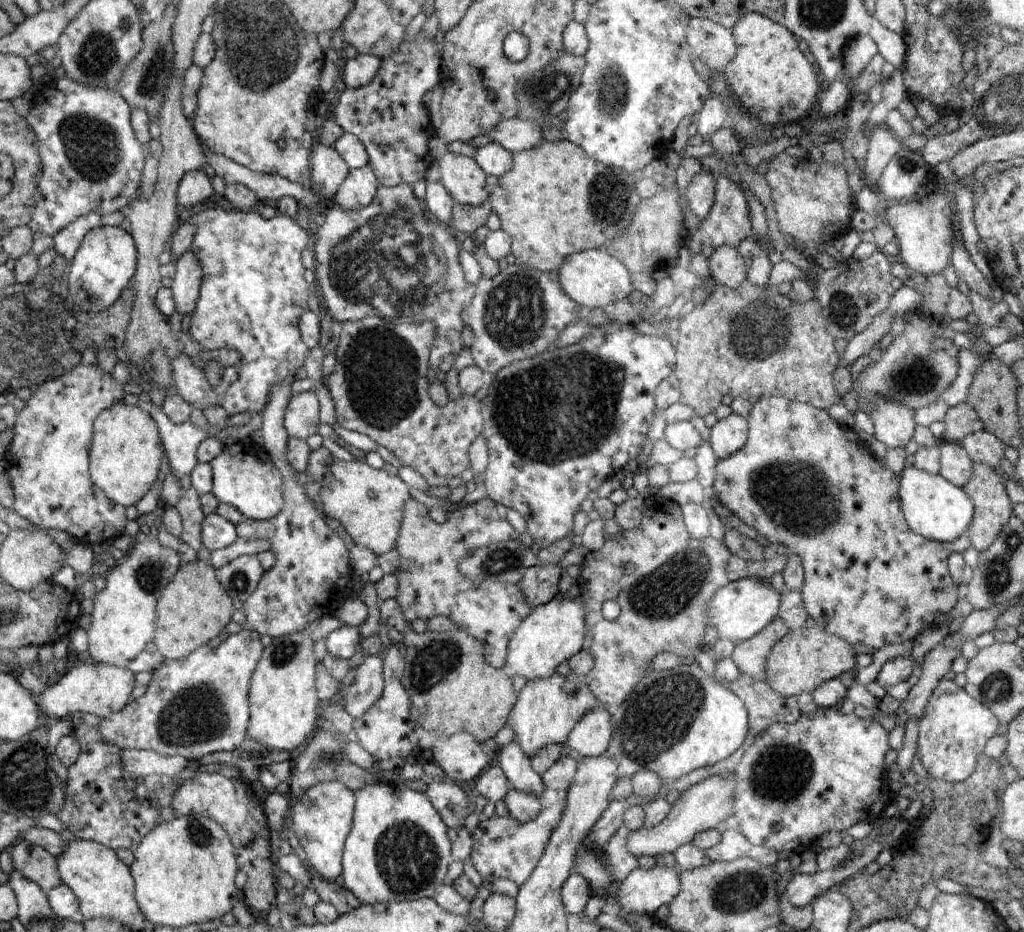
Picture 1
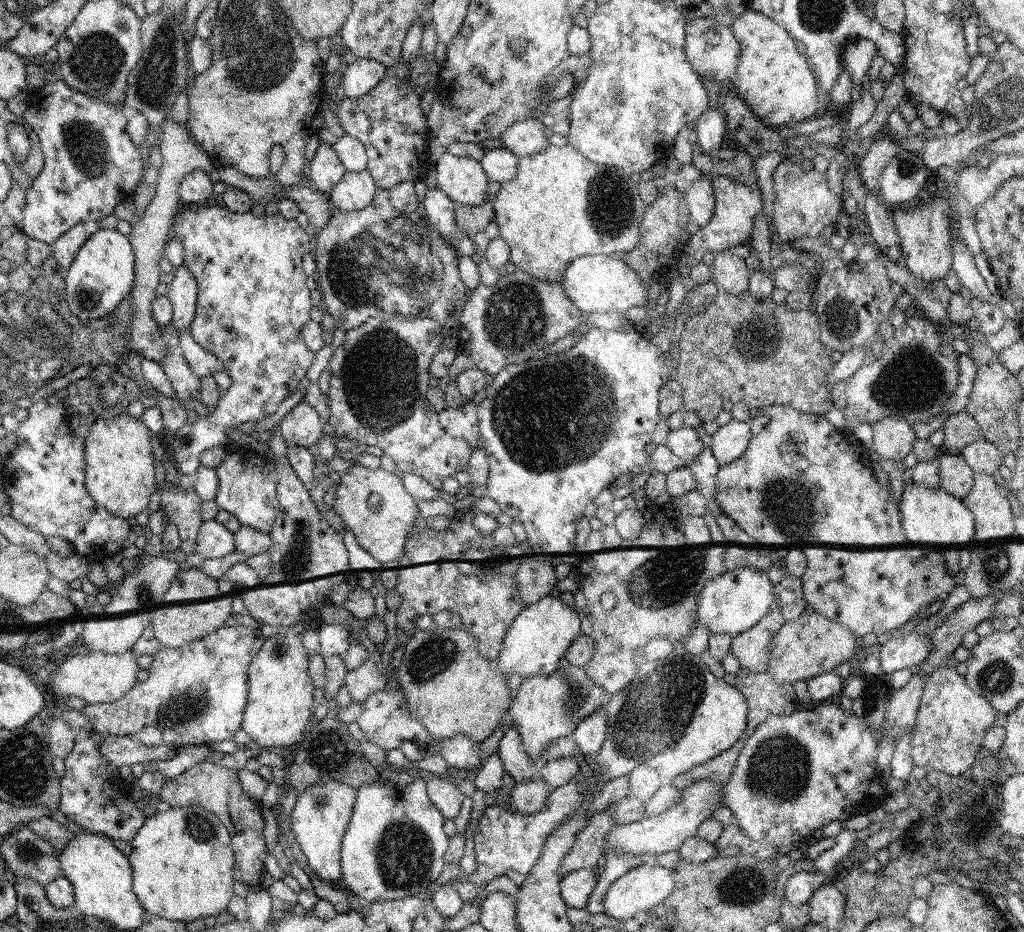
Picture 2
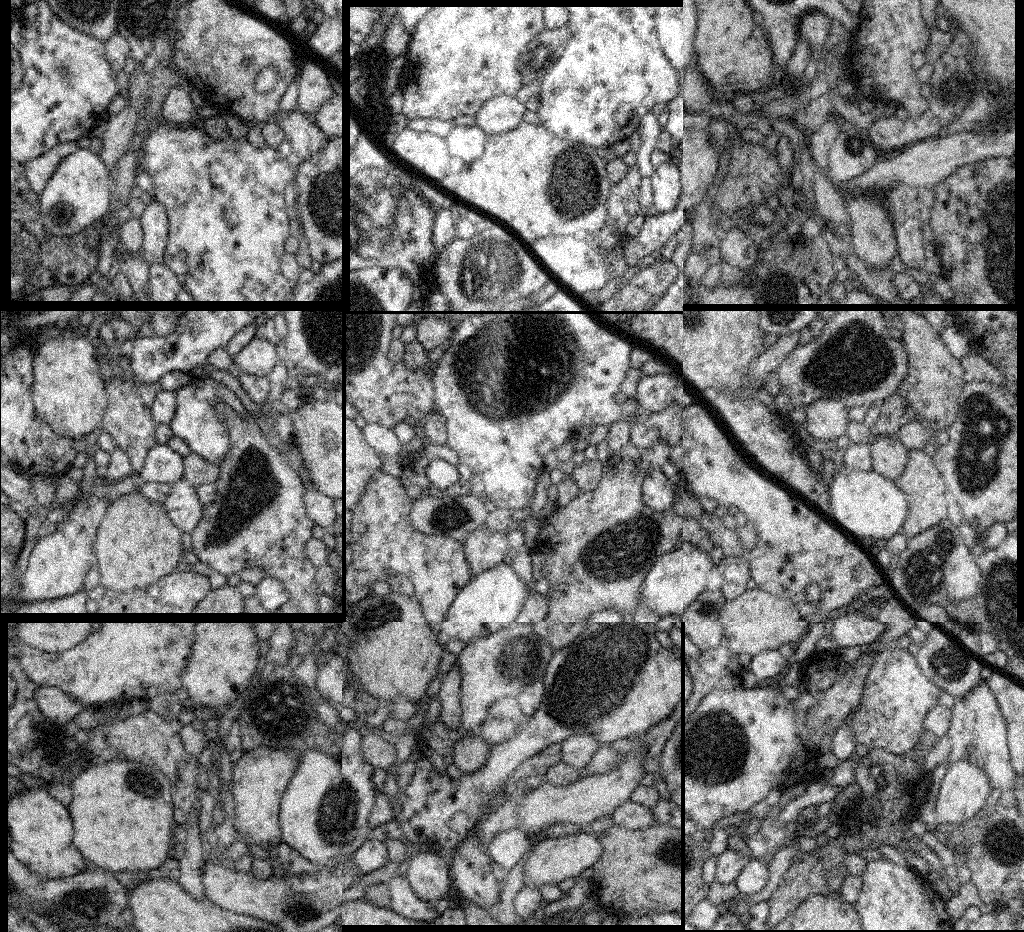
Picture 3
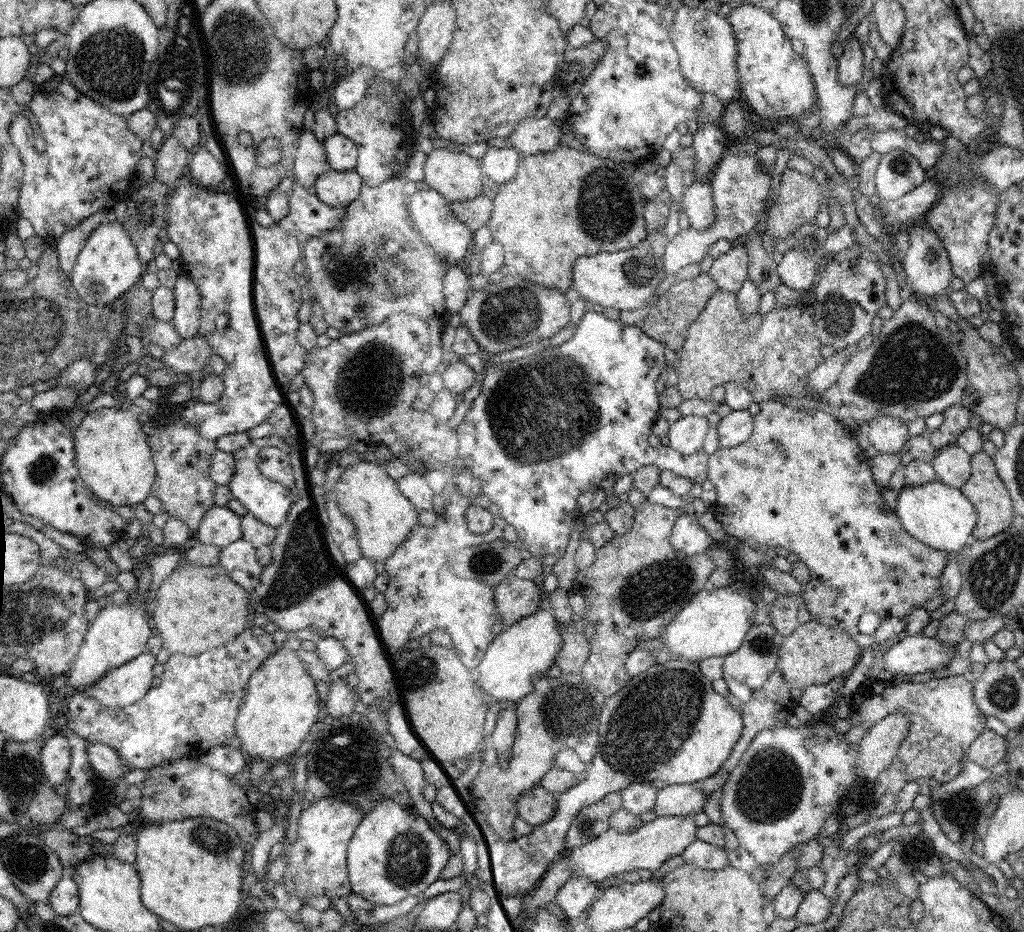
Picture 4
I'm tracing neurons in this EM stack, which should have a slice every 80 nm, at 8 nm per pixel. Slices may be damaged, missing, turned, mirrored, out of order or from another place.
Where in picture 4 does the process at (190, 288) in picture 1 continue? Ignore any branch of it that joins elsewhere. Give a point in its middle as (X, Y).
(187, 296)

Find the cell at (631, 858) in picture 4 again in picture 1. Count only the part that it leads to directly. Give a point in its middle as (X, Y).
(702, 808)

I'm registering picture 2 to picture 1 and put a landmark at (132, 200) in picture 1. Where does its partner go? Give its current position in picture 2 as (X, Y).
(132, 204)

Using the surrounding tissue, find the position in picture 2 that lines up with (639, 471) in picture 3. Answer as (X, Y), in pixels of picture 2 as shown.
(678, 520)

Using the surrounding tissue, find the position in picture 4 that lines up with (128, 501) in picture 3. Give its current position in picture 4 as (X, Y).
(187, 565)

